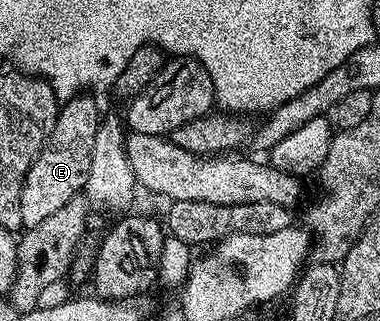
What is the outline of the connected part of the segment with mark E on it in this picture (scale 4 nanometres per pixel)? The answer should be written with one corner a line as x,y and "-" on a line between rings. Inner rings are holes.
80,95
72,101
62,102
53,131
23,180
21,219
27,229
37,227
49,219
49,215
61,211
69,199
80,196
87,188
89,163
93,163
93,139
101,120
99,105
91,97
94,96

